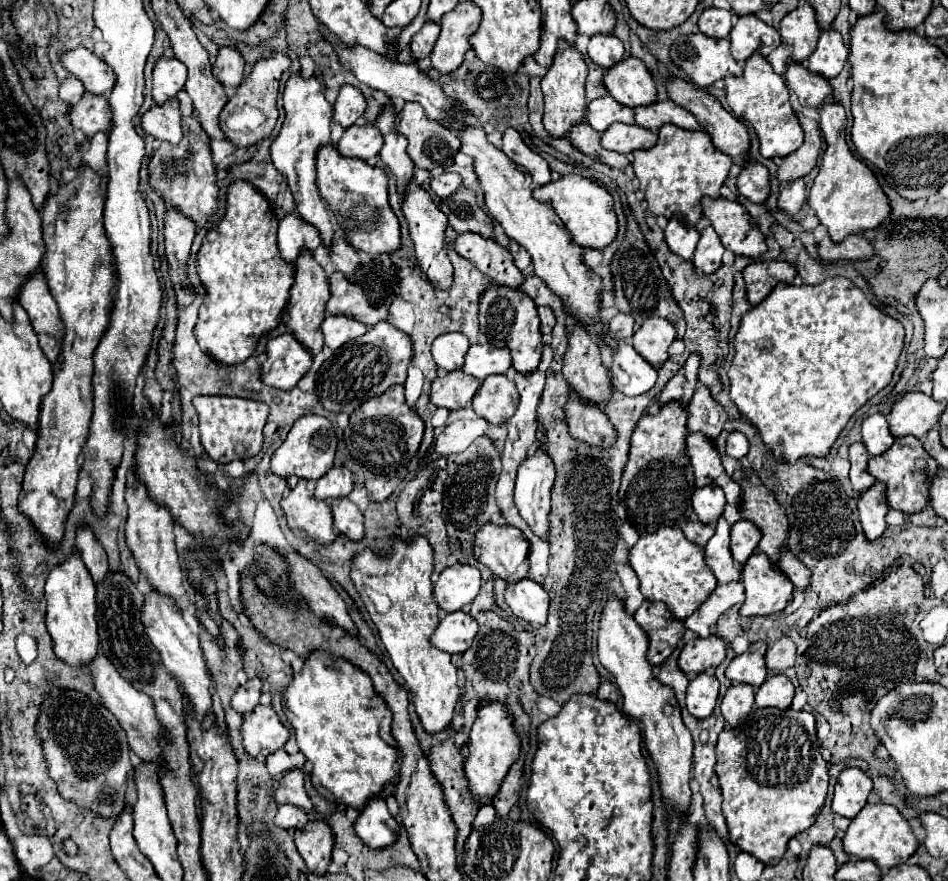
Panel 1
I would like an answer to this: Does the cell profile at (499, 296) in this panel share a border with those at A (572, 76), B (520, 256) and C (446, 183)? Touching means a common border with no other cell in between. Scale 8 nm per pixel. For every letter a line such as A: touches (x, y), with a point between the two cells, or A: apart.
A: apart
B: apart
C: apart

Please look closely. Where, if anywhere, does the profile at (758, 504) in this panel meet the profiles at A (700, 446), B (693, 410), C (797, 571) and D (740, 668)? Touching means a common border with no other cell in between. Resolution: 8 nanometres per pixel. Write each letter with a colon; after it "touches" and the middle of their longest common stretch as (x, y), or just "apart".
A: touches (727, 473)
B: touches (722, 430)
C: touches (779, 553)
D: apart

